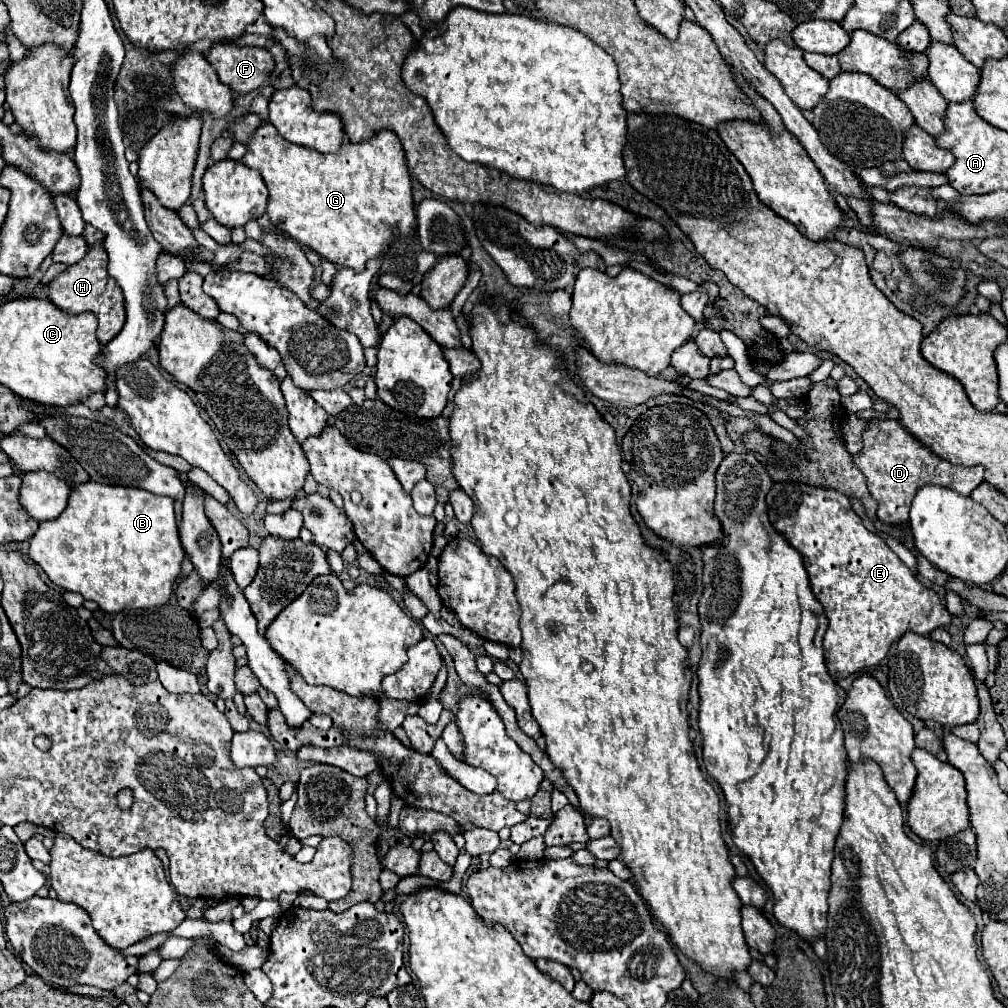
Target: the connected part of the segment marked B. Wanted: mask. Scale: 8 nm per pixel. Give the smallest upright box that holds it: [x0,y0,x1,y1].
[29,482,185,612]

